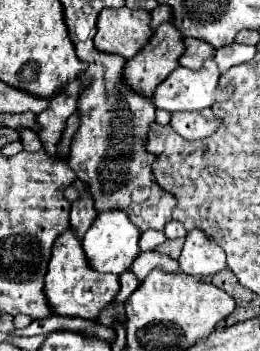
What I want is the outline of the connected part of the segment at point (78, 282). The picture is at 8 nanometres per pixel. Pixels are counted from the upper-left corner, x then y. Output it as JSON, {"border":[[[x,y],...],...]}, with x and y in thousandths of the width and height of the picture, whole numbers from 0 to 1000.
{"border":[[[262,650],[246,667],[231,667],[200,701],[200,735],[185,752],[185,781],[169,792],[169,832],[185,849],[185,866],[200,872],[208,895],[231,900],[308,900],[362,912],[377,895],[446,849],[462,826],[462,786],[454,781],[392,781],[362,769],[331,724],[308,701],[308,678],[285,667],[277,650]]]}

